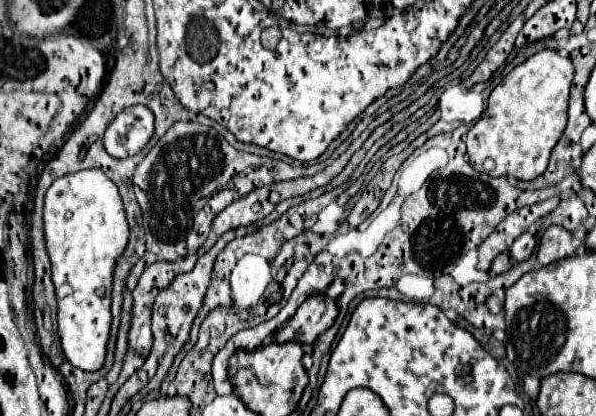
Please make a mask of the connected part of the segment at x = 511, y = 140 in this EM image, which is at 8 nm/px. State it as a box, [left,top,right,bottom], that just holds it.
[466,49,572,181]

